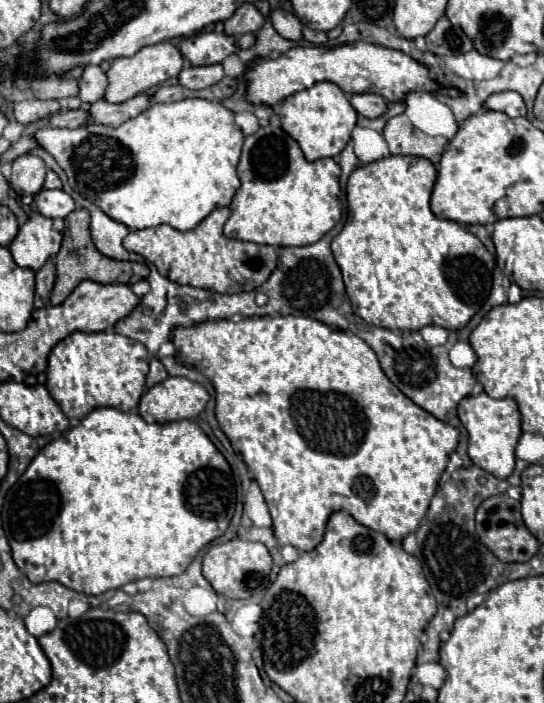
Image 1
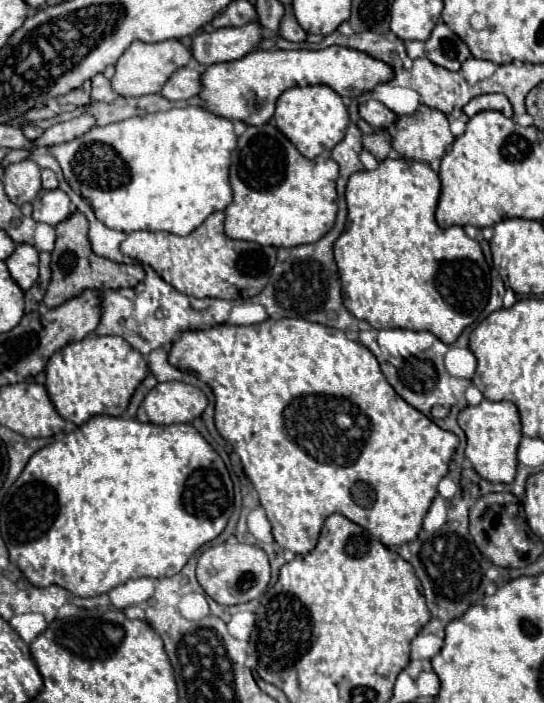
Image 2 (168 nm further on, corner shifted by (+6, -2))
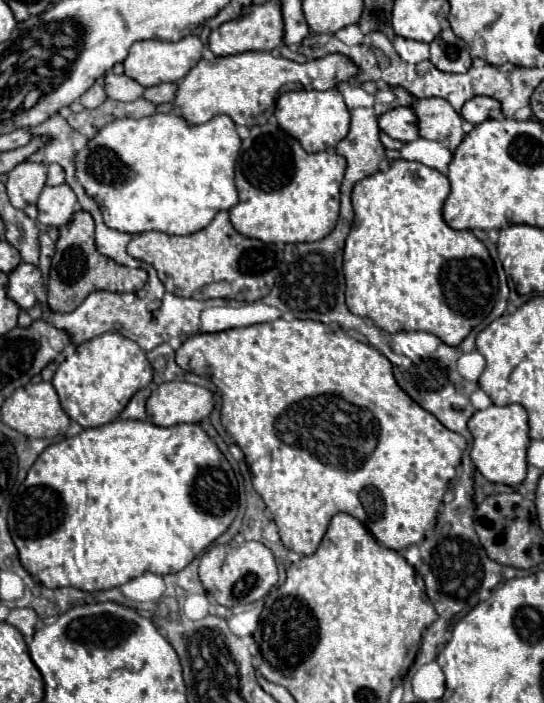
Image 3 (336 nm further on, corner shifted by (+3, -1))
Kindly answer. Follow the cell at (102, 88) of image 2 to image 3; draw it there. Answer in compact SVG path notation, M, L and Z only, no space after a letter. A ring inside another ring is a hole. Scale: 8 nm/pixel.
M112 71L106 75L106 93L110 99L136 101L142 97L144 91L146 89L138 81L132 81L126 75L114 75Z

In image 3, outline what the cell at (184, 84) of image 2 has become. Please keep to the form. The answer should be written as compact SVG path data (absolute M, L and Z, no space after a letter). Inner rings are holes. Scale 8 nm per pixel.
M164 83L164 85L148 87L142 97L146 101L152 101L154 105L160 105L160 103L170 103L174 99L174 93L176 93L176 85L174 83Z

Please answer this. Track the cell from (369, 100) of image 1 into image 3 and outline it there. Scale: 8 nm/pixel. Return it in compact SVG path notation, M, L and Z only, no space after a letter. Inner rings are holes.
M398 107L392 111L386 111L380 119L380 129L384 133L388 133L392 139L398 141L416 141L418 135L418 121L416 121L416 113L412 113L412 107Z

